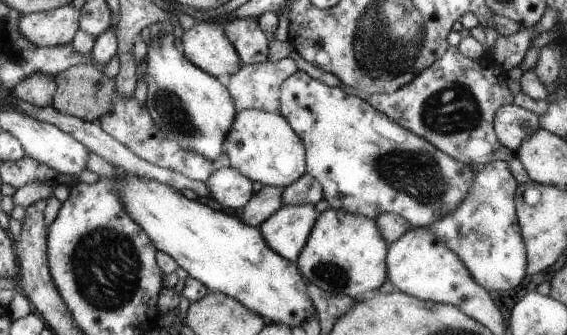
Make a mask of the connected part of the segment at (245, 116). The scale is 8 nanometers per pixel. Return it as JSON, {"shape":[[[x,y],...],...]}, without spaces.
{"shape":[[[239,110],[224,143],[230,166],[269,187],[287,187],[306,173],[306,149],[288,120],[279,113]]]}

